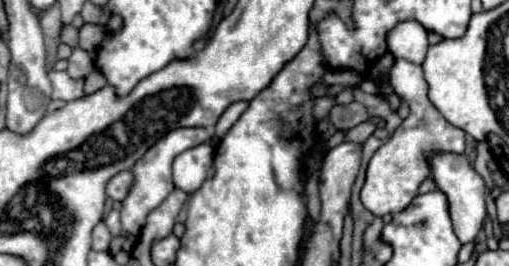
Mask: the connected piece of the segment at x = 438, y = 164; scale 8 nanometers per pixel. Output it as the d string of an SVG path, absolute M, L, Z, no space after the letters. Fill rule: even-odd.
M431 153L429 155L431 179L435 181L437 189L447 195L449 215L453 221L455 235L461 243L471 243L481 229L481 221L485 219L485 181L483 177L469 165L469 159L459 153Z

